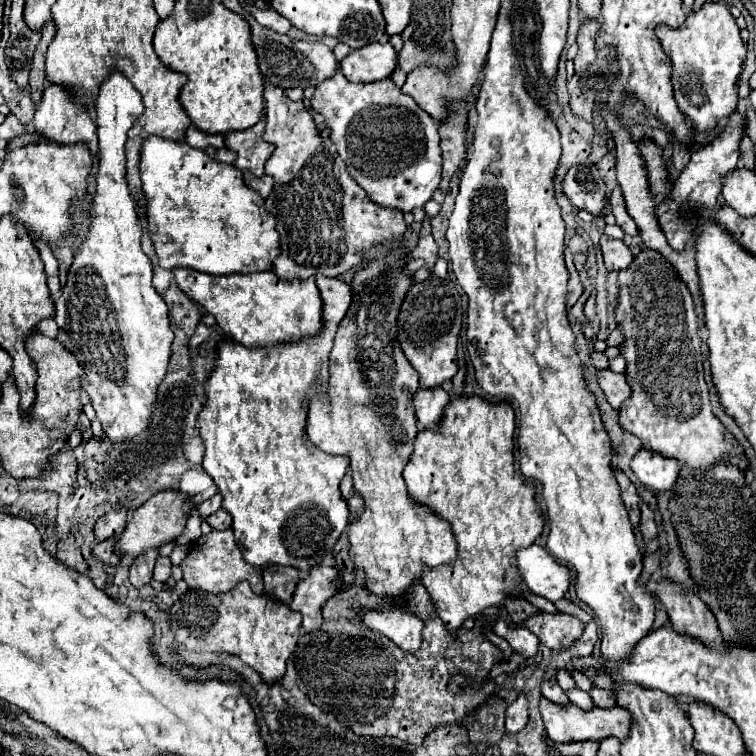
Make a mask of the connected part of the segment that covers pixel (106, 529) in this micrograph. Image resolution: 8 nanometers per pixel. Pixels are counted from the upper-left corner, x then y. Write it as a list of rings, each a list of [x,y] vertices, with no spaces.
[[[120,508],[116,512],[108,512],[106,516],[100,516],[96,520],[96,526],[94,526],[94,534],[96,534],[96,540],[106,540],[110,536],[120,536],[126,528],[126,518],[128,518],[128,510],[126,508]]]

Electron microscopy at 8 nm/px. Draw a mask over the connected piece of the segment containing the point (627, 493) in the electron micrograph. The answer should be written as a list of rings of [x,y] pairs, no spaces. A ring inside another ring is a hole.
[[[614,472],[618,484],[620,484],[620,490],[622,490],[622,500],[626,504],[626,510],[630,514],[630,522],[632,526],[638,528],[640,524],[640,496],[638,496],[638,490],[636,486],[628,480],[628,476],[624,472]]]

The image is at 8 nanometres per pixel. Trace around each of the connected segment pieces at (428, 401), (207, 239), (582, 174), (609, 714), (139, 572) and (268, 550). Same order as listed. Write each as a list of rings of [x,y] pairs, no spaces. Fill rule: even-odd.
[[[420,388],[414,394],[414,414],[418,420],[418,430],[436,428],[450,396],[440,388]]]
[[[148,136],[148,140],[144,140],[142,150],[140,150],[140,178],[142,178],[142,192],[146,198],[146,222],[148,222],[148,234],[150,240],[154,244],[156,256],[158,256],[158,266],[162,268],[194,268],[198,272],[206,272],[206,274],[250,274],[250,272],[262,272],[272,268],[274,258],[280,254],[278,248],[278,232],[276,232],[276,220],[272,214],[268,214],[268,210],[264,208],[264,200],[252,192],[244,180],[242,180],[242,170],[232,166],[232,164],[222,164],[212,160],[204,150],[196,150],[192,146],[188,146],[186,142],[170,142],[164,140],[160,136]]]
[[[594,164],[570,166],[562,180],[562,192],[578,210],[588,210],[594,216],[604,210],[604,182]]]
[[[542,698],[540,700],[540,714],[548,732],[548,738],[558,742],[558,744],[570,744],[578,740],[604,740],[608,736],[616,736],[618,740],[624,740],[628,736],[628,728],[632,722],[632,716],[628,716],[628,710],[624,708],[592,708],[592,710],[582,710],[574,704],[570,708],[560,708],[558,704],[552,704],[550,700]]]
[[[148,550],[148,552],[144,552],[144,556],[136,556],[136,560],[132,560],[132,564],[130,564],[130,582],[136,588],[142,588],[144,584],[148,584],[152,580],[152,570],[154,570],[156,558],[158,558],[158,552]]]
[[[316,276],[316,286],[324,302],[324,332],[312,340],[294,340],[292,344],[272,344],[262,348],[246,348],[232,340],[218,346],[216,368],[204,382],[206,404],[200,412],[198,426],[204,440],[204,470],[216,482],[222,494],[222,508],[232,514],[232,530],[240,544],[244,560],[252,566],[294,566],[308,572],[320,564],[324,554],[332,550],[348,524],[348,506],[340,496],[340,480],[348,468],[348,456],[330,456],[312,446],[304,424],[310,398],[328,382],[328,356],[338,324],[346,316],[352,302],[350,286],[338,278]]]

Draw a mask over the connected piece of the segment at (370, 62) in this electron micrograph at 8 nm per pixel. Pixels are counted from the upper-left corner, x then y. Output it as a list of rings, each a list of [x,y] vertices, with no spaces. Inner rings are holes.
[[[376,42],[376,44],[366,44],[364,48],[352,50],[342,62],[340,62],[340,70],[342,74],[352,80],[352,82],[378,82],[388,78],[394,72],[396,66],[396,50],[392,48],[392,44],[388,42]]]

